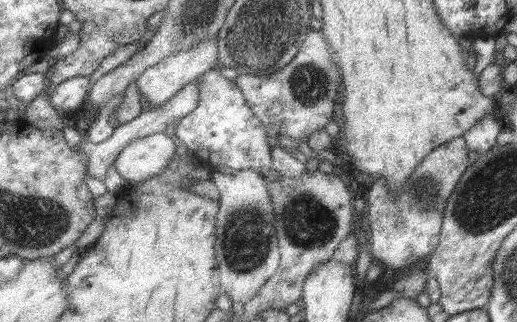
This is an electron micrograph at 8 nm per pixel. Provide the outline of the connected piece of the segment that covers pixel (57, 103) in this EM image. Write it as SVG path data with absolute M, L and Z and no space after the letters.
M90 77L69 79L51 90L49 102L55 110L59 109L63 113L71 112L81 107L85 98L92 91L93 85Z

